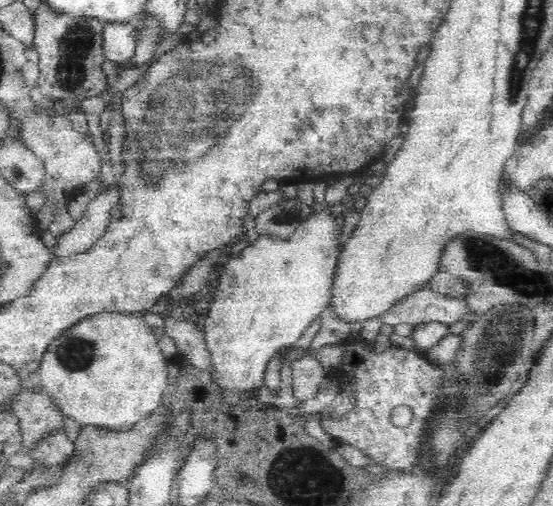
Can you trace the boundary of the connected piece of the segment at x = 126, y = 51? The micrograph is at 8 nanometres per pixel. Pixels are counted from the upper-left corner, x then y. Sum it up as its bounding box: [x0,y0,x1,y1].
[102,21,137,64]

